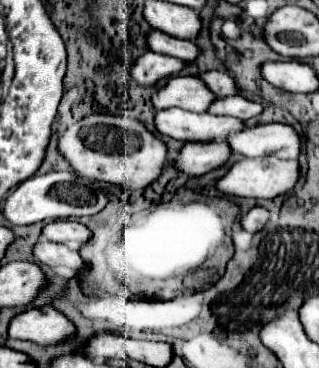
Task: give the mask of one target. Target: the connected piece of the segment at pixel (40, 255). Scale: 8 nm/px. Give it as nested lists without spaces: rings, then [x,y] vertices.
[[[40,239],[34,247],[34,257],[40,263],[46,263],[48,267],[72,267],[72,269],[84,269],[84,259],[80,255],[74,255],[66,245],[60,243],[50,243],[46,239]]]

